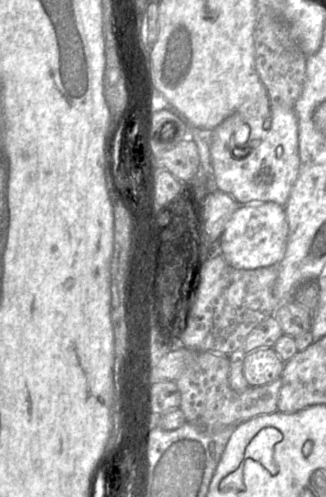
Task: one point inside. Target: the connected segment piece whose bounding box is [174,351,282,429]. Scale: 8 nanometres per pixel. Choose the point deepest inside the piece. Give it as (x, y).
(207, 400)

